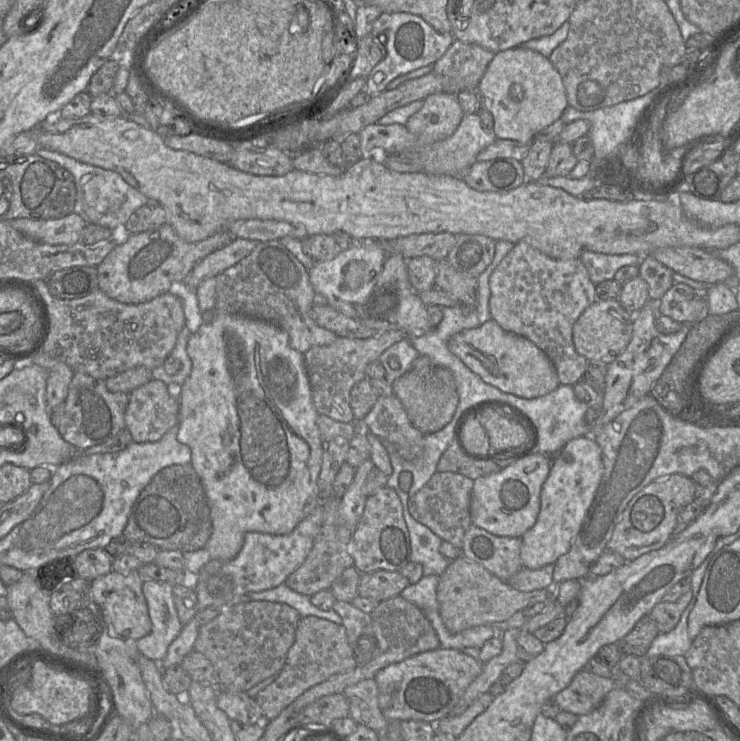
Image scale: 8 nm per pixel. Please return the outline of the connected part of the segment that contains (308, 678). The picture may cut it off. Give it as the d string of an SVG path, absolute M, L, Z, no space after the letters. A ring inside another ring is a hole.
M316 616L301 617L284 666L274 682L261 690L255 701L263 713L263 722L276 718L283 709L311 687L331 676L352 671L356 667L353 648L343 625Z

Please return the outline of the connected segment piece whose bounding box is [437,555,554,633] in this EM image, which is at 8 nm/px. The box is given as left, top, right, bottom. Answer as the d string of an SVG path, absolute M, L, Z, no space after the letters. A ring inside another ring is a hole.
M462 555L450 561L443 574L439 576L437 586L439 613L445 627L451 633L503 622L516 612L522 611L528 604L537 602L550 604L553 600L552 589L518 591L490 573L481 564L468 560Z

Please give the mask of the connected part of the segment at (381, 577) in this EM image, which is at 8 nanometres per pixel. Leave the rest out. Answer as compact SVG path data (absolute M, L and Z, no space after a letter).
M377 570L361 573L358 596L380 602L399 595L409 585L409 580L400 571Z

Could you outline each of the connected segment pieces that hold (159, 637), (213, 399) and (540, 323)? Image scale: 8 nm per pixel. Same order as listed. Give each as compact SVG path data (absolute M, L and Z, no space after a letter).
M144 581L143 594L147 602L149 617L152 628L149 634L134 642L136 651L145 657L160 662L162 669L162 660L165 658L170 644L179 635L183 624L181 623L173 596L174 584L164 581Z
M218 313L213 321L203 323L197 332L191 334L187 343L187 354L192 362L192 369L181 385L177 440L191 449L191 464L201 480L210 508L212 534L205 547L210 552L211 559L230 560L240 552L245 533L289 534L320 503L317 478L323 449L317 424L319 414L312 401L303 354L290 346L287 332L273 323L252 317Z
M519 241L503 258L489 279L489 311L491 319L503 330L525 337L541 349L554 365L561 385L573 386L586 370L588 360L579 355L572 338L573 325L583 311L596 300L596 285L580 258L557 260L551 258L529 243Z

